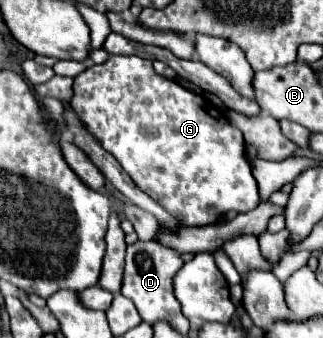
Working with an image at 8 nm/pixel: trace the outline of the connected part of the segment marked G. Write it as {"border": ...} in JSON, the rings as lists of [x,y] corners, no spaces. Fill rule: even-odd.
{"border":[[[111,56],[103,64],[85,68],[75,76],[71,106],[133,182],[151,198],[159,200],[173,216],[181,218],[185,226],[217,224],[227,212],[247,212],[261,202],[243,134],[203,96],[183,88],[175,80],[159,76],[149,60],[139,56]]]}

